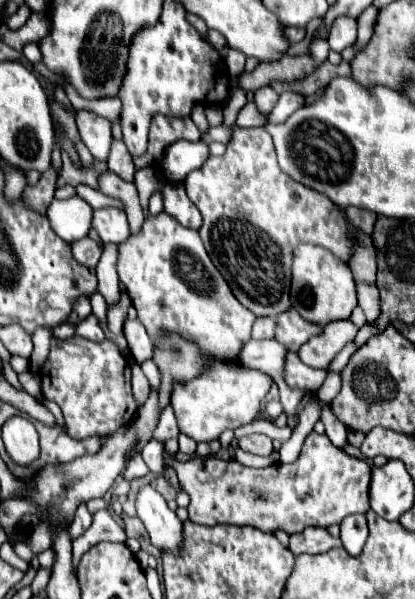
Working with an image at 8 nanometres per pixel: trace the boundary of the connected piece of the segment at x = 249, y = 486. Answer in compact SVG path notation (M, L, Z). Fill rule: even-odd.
M312 432L302 446L302 454L292 464L276 462L266 468L248 468L236 460L220 460L216 456L208 456L208 458L192 456L190 460L182 462L166 450L164 450L164 460L176 470L180 488L190 496L190 504L188 504L190 520L204 526L234 524L234 526L252 526L252 528L258 528L262 532L272 532L272 534L276 530L284 530L286 534L296 534L296 532L302 532L306 526L326 528L332 524L340 524L350 514L356 514L356 512L366 514L370 510L368 494L370 494L372 468L368 466L364 458L350 456L344 448L334 446L326 434Z

